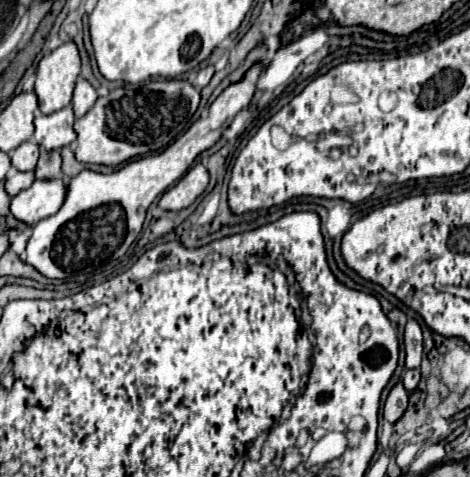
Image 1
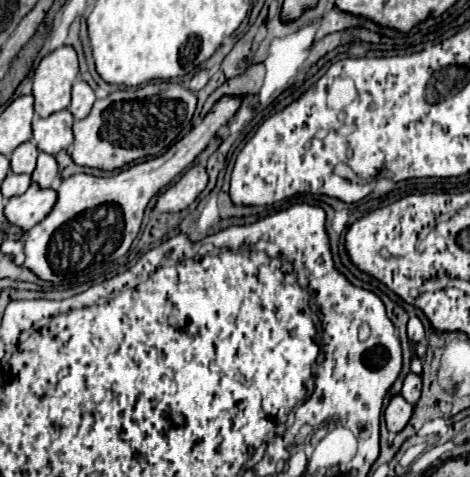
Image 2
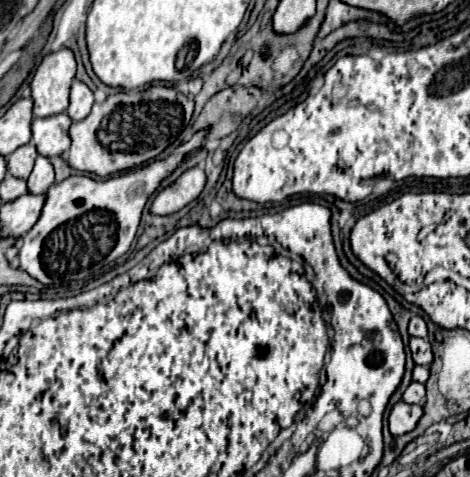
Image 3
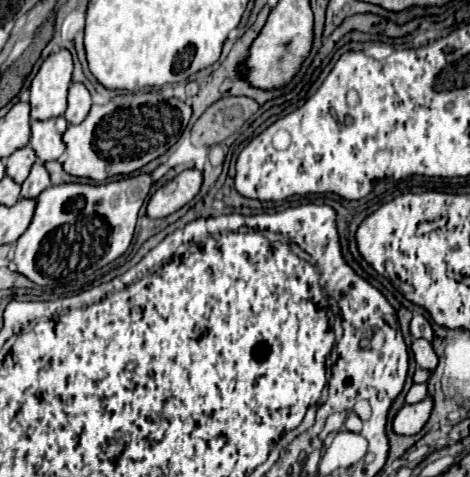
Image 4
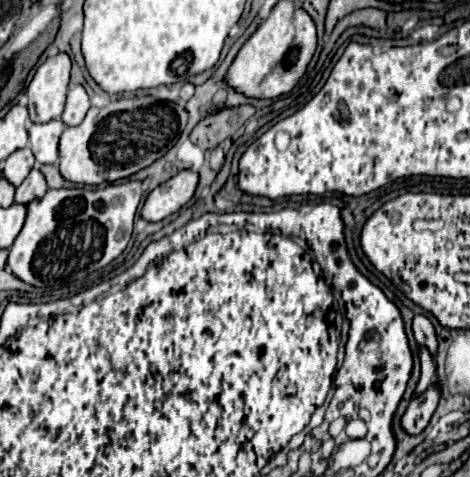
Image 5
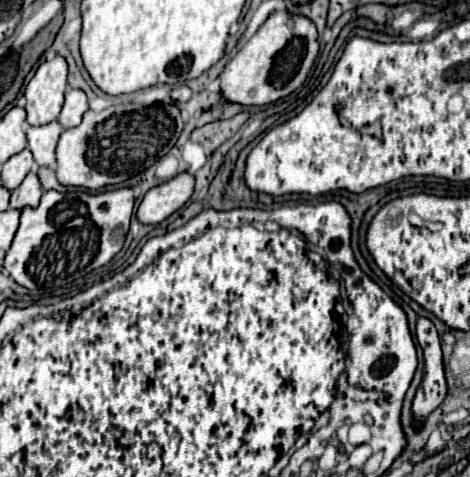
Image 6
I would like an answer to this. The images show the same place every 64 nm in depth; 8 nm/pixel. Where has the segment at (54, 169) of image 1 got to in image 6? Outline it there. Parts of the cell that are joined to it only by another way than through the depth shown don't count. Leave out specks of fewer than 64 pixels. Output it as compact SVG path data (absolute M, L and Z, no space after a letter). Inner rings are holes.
M30 172L24 182L12 192L12 198L10 198L10 208L18 208L22 210L24 206L36 206L42 198L44 190L40 186L40 178L36 172Z

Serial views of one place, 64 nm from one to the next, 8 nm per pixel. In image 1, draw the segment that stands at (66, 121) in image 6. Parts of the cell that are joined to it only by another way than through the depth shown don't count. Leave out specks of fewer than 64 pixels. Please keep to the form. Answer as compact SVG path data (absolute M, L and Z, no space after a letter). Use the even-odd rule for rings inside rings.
M80 78L80 80L76 82L74 96L72 96L72 108L74 108L76 118L84 116L84 114L86 114L86 112L88 112L88 110L94 106L96 98L98 98L98 94L96 94L94 86L92 86L88 80Z

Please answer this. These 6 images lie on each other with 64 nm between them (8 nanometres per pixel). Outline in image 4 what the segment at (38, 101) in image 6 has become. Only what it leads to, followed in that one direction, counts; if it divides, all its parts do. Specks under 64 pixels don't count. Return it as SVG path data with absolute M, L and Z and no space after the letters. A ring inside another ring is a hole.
M60 50L50 54L30 84L30 106L34 120L48 120L66 112L68 86L72 82L72 54Z

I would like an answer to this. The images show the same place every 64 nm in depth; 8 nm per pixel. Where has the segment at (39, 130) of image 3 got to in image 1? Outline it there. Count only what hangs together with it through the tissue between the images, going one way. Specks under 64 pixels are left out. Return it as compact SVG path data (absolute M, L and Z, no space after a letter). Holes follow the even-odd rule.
M70 106L52 114L40 114L34 120L36 126L34 140L46 150L60 150L64 146L70 146L76 140L72 124L74 124L74 112Z

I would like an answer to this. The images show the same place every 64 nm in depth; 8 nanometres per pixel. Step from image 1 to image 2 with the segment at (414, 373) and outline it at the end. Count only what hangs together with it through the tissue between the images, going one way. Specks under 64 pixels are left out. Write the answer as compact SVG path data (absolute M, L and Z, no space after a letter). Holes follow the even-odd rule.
M408 372L408 376L404 379L401 394L405 400L414 405L421 396L422 379L414 372ZM412 378L412 380L410 380Z

